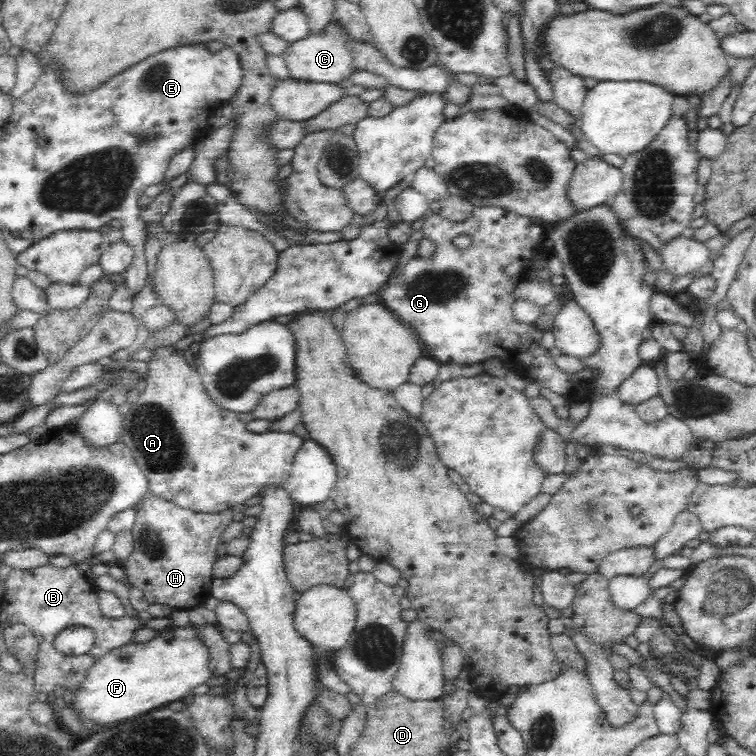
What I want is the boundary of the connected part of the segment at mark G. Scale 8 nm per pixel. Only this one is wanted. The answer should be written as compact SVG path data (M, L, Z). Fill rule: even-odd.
M482 206L475 207L472 216L464 222L446 220L443 216L433 213L432 216L425 217L420 226L424 239L428 238L430 242L436 243L436 252L430 258L416 256L404 264L402 272L382 292L384 307L416 330L420 340L426 344L431 359L441 364L450 362L462 367L482 363L488 358L500 358L507 362L512 372L537 381L568 401L574 384L571 384L554 362L550 362L550 354L540 348L542 332L538 331L535 325L520 325L512 321L512 290L518 282L526 278L525 260L534 256L534 249L544 239L540 222L504 208ZM460 235L471 236L472 243L467 248L460 249L452 243L454 237Z

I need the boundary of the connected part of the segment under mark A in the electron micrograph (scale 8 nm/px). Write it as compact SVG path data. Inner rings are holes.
M163 347L152 353L152 358L150 362L148 362L148 371L150 371L150 376L146 378L145 390L140 393L138 400L131 404L132 408L130 408L128 414L123 416L123 430L119 438L120 441L128 445L128 448L132 449L135 462L142 469L142 472L148 480L148 492L166 497L166 499L170 499L170 501L180 505L180 507L193 510L194 512L216 514L224 510L229 510L233 506L236 506L236 504L244 503L247 499L256 495L262 485L276 483L276 485L283 486L293 465L295 454L298 452L300 446L304 444L306 439L304 436L298 435L298 433L294 431L266 431L264 433L248 431L246 428L247 425L238 419L237 414L224 410L221 406L213 402L204 388L201 376L192 365L188 364L183 354L173 352L169 348Z

